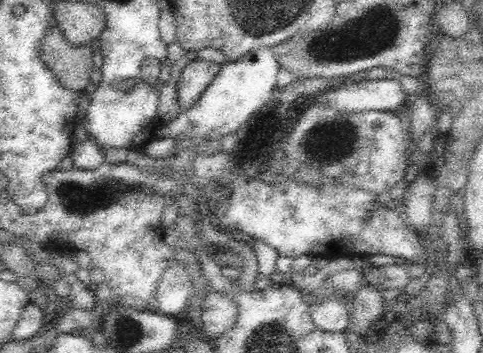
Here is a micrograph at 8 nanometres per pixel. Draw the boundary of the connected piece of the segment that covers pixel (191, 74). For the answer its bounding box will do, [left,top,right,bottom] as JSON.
[177,58,221,110]

